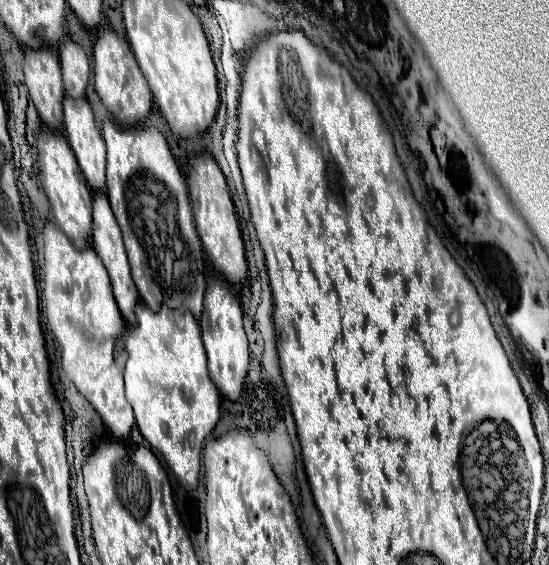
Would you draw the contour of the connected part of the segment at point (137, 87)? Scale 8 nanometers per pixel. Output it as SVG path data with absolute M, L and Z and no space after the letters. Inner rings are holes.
M104 29L94 45L94 85L104 107L122 125L140 123L152 109L150 87L130 51L128 41L124 37L118 37L114 29Z

